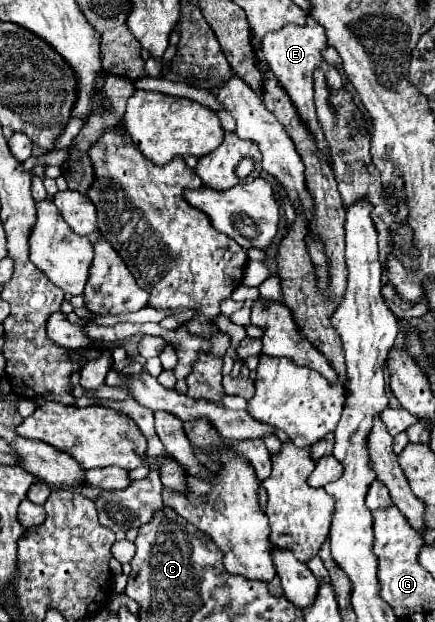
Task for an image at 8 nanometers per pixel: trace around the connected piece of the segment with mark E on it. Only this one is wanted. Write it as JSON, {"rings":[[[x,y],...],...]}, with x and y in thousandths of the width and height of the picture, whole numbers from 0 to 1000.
{"rings":[[[706,26],[706,35],[697,42],[683,39],[655,39],[646,48],[637,51],[618,51],[609,55],[609,61],[600,64],[600,84],[618,103],[618,109],[632,116],[637,129],[646,132],[646,138],[660,145],[664,158],[674,161],[674,167],[683,170],[683,180],[692,183],[692,190],[701,193],[701,199],[710,203],[715,215],[724,219],[729,238],[738,238],[747,244],[747,251],[756,251],[756,235],[747,228],[747,219],[738,215],[738,203],[729,196],[729,183],[724,183],[724,167],[720,167],[720,113],[729,106],[743,109],[747,125],[756,141],[784,141],[784,119],[770,106],[752,103],[747,93],[738,90],[738,80],[752,77],[752,61],[747,61],[747,48],[715,29]]]}

